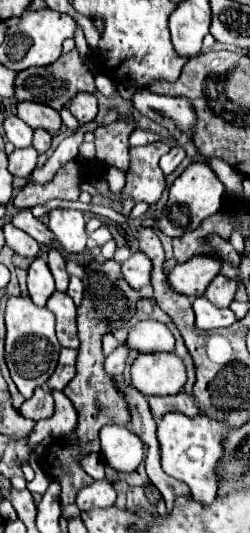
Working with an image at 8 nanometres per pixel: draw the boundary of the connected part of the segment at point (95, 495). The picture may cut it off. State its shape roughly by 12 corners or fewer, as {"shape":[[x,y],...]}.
{"shape":[[94,480],[82,488],[76,506],[86,512],[116,502],[108,480]]}

